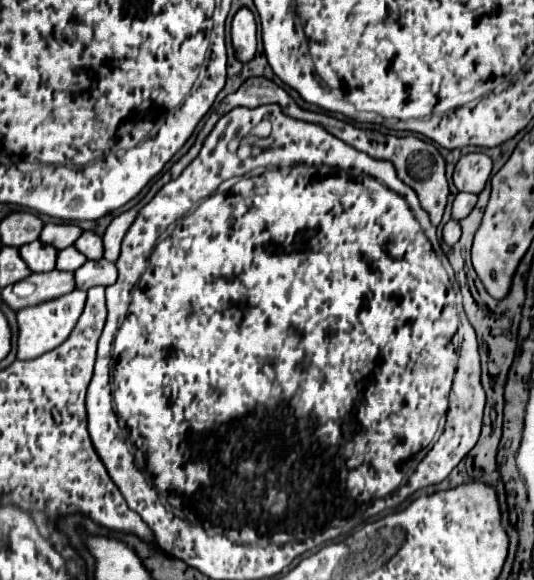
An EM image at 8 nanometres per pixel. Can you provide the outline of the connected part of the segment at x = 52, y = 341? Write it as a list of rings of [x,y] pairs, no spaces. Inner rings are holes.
[[[75,290],[69,292],[61,298],[53,298],[47,302],[41,302],[31,308],[23,308],[17,312],[17,322],[19,322],[19,340],[17,340],[17,358],[19,360],[33,360],[39,358],[41,354],[57,348],[61,342],[67,340],[71,330],[75,328],[83,308],[85,308],[87,292]]]

